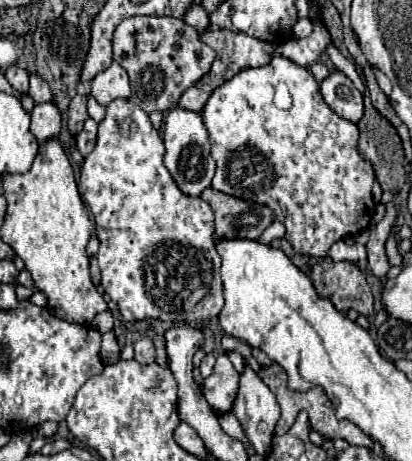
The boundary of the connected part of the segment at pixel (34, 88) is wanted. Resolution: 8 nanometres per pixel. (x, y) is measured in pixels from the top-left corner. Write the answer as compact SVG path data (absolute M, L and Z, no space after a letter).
M38 74L30 76L30 90L28 90L28 94L34 98L36 104L52 100L52 90L50 90L48 82L44 78L40 78Z

